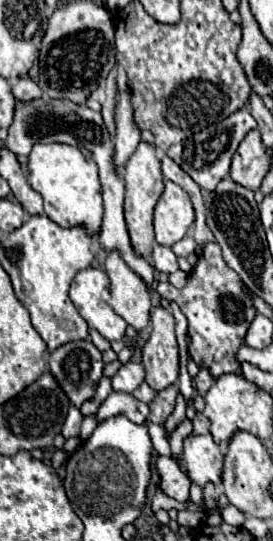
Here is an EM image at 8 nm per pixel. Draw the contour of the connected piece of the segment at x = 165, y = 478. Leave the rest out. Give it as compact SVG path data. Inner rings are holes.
M160 456L158 462L158 474L160 474L160 488L174 500L178 502L188 502L190 500L190 478L178 468L176 462L172 462L172 458Z

